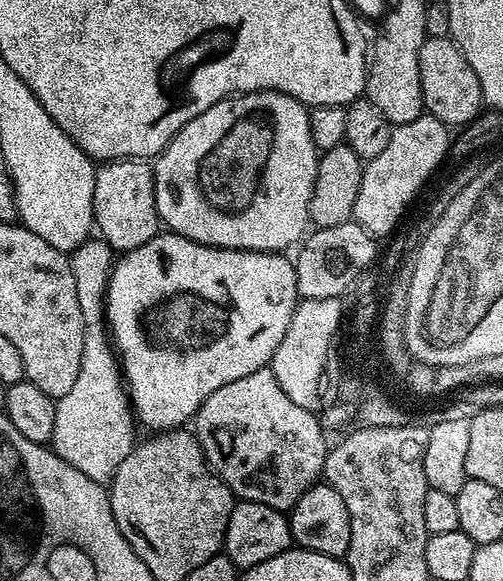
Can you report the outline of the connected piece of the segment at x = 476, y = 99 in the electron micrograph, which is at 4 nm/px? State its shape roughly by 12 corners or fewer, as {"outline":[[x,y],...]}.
{"outline":[[450,37],[420,47],[425,112],[447,127],[483,112],[480,79]]}

